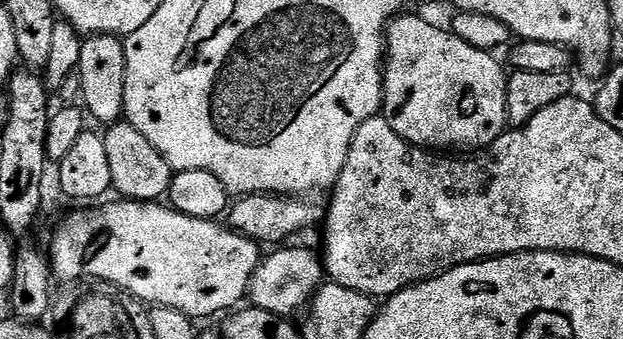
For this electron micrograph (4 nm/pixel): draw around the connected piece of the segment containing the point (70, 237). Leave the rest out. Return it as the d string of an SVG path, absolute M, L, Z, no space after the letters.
M106 201L92 208L77 208L81 210L67 215L65 222L58 224L57 231L53 234L53 243L49 246L49 254L47 253L52 273L56 277L58 274L61 278L73 278L72 280L86 278L110 282L127 291L142 304L175 308L194 320L209 318L220 310L232 311L240 303L237 301L248 295L249 281L253 279L259 261L259 246L252 238L238 234L228 225L220 226L220 221L183 215L160 201L116 201Z

